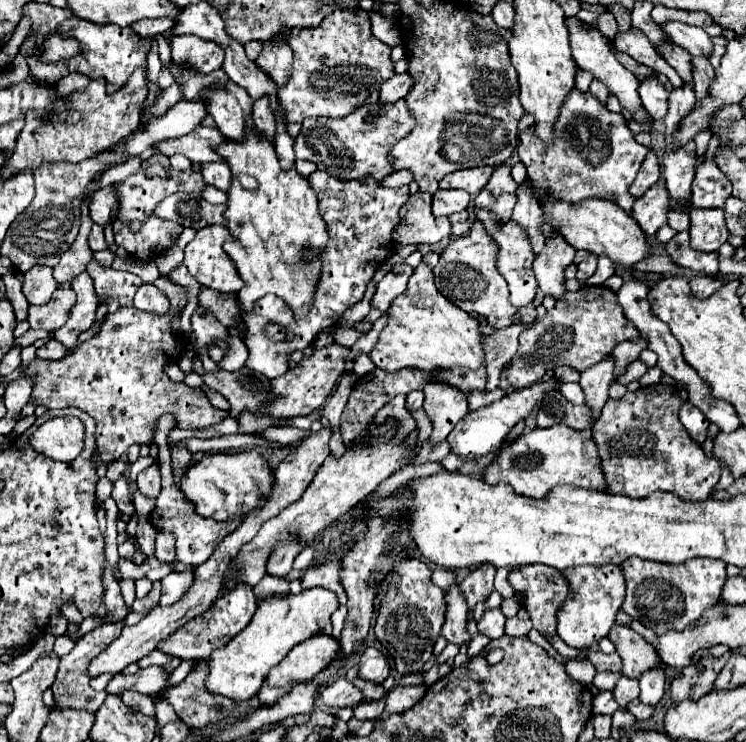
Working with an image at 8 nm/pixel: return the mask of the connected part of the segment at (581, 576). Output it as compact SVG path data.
M587 565L581 569L569 569L563 573L571 585L573 595L567 597L565 605L561 605L557 613L557 633L569 647L591 647L599 639L607 637L609 629L615 625L615 615L625 599L625 577L619 565L605 565L601 569L589 569Z

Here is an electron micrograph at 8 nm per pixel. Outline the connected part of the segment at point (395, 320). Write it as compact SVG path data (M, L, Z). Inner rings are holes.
M425 261L413 271L405 293L401 293L389 307L389 323L381 331L375 349L369 353L373 363L385 371L397 371L401 367L417 367L423 371L437 369L479 369L487 367L479 333L479 319L471 317L463 309L449 303L435 287L431 265Z

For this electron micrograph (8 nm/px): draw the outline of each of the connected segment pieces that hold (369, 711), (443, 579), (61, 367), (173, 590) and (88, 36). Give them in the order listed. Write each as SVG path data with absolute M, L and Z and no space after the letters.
M378 700L378 701L371 701L371 702L364 702L353 709L354 717L358 720L374 720L381 713L385 708L385 700Z
M435 569L433 575L431 575L431 581L441 587L441 589L447 589L451 583L455 583L455 575L447 569Z
M161 275L155 287L165 293L171 303L165 315L119 307L115 313L107 315L107 321L103 321L101 331L93 339L81 345L77 345L77 341L71 343L75 345L73 355L61 361L35 359L25 369L25 375L33 375L35 379L31 397L35 405L45 405L49 409L79 407L95 419L97 449L105 463L117 461L133 443L151 445L163 413L175 415L177 429L205 429L229 417L229 411L215 409L201 389L173 383L167 377L165 367L177 363L187 349L187 341L171 329L171 323L179 317L179 309L187 305L189 295L187 287L177 285L167 275Z
M185 571L185 573L169 573L167 577L161 579L161 605L171 605L173 601L177 601L177 597L181 597L181 593L185 593L185 589L189 589L189 581L193 581L193 573Z
M73 17L71 21L67 21L61 29L63 37L77 37L81 41L81 55L69 59L69 61L61 61L57 65L41 65L37 63L37 57L27 59L29 61L29 71L35 77L47 79L57 83L61 77L65 77L69 71L81 71L91 75L93 79L103 77L107 81L107 89L109 93L115 93L115 83L127 83L129 77L133 75L135 69L143 69L147 71L147 55L151 51L151 37L141 39L133 29L129 27L119 27L119 25L97 25L93 21L87 19L79 19Z

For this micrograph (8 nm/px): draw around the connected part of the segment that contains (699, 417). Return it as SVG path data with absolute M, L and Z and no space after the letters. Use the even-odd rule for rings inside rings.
M687 401L687 403L681 407L679 417L681 417L681 423L685 425L685 429L689 431L689 435L691 435L695 441L703 443L703 441L705 441L705 435L707 435L709 419L701 413L701 409L697 409L693 403Z

